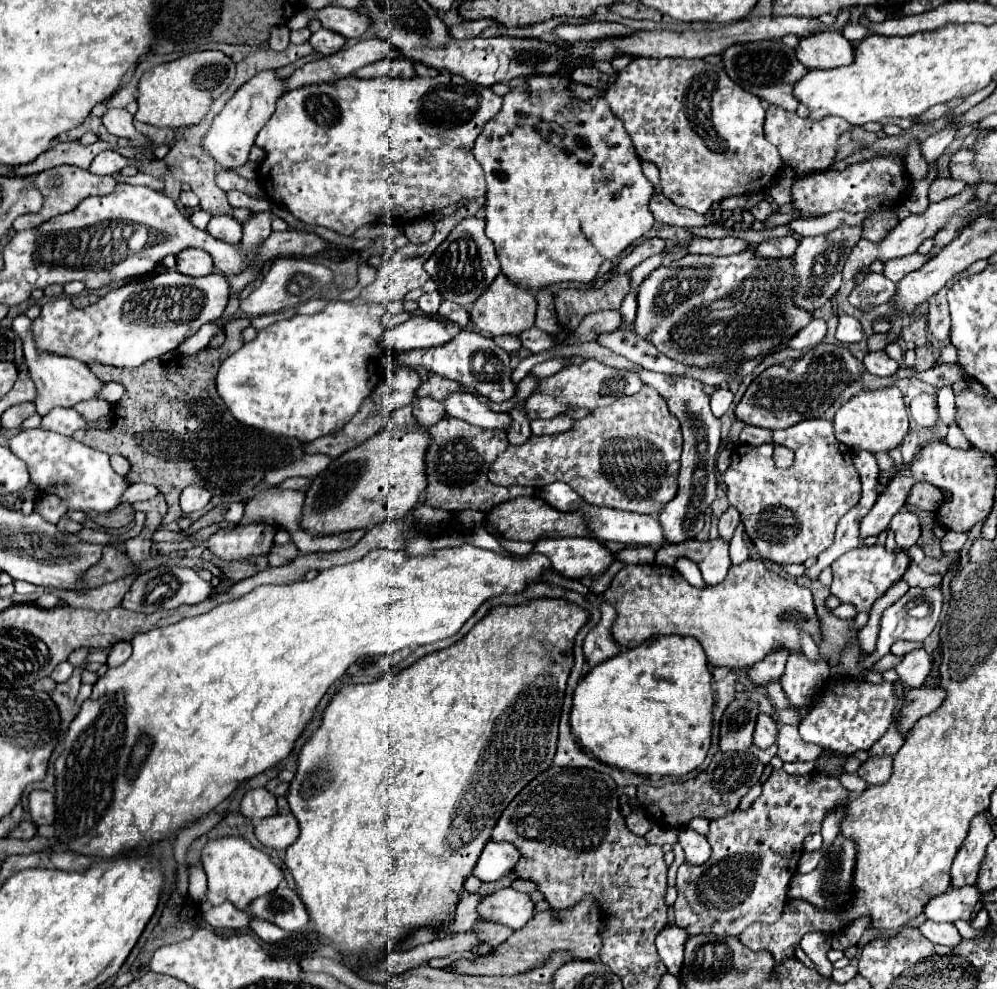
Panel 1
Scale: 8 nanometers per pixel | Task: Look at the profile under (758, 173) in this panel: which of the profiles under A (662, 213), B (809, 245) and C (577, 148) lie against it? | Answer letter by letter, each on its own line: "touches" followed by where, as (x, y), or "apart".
A: touches (683, 206)
B: apart
C: touches (623, 125)

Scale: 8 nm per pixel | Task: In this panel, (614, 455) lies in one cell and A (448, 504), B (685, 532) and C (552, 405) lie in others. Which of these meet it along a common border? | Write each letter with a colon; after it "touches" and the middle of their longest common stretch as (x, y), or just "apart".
A: touches (492, 463)
B: touches (681, 437)
C: touches (618, 398)

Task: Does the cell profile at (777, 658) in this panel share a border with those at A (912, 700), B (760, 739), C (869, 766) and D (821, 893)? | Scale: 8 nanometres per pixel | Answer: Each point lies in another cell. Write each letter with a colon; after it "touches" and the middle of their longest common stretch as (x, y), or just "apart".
A: apart
B: apart
C: apart
D: apart

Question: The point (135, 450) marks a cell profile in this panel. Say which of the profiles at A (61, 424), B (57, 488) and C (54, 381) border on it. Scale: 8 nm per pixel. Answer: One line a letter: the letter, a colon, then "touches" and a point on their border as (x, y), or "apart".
A: touches (80, 429)
B: touches (90, 446)
C: touches (94, 374)

